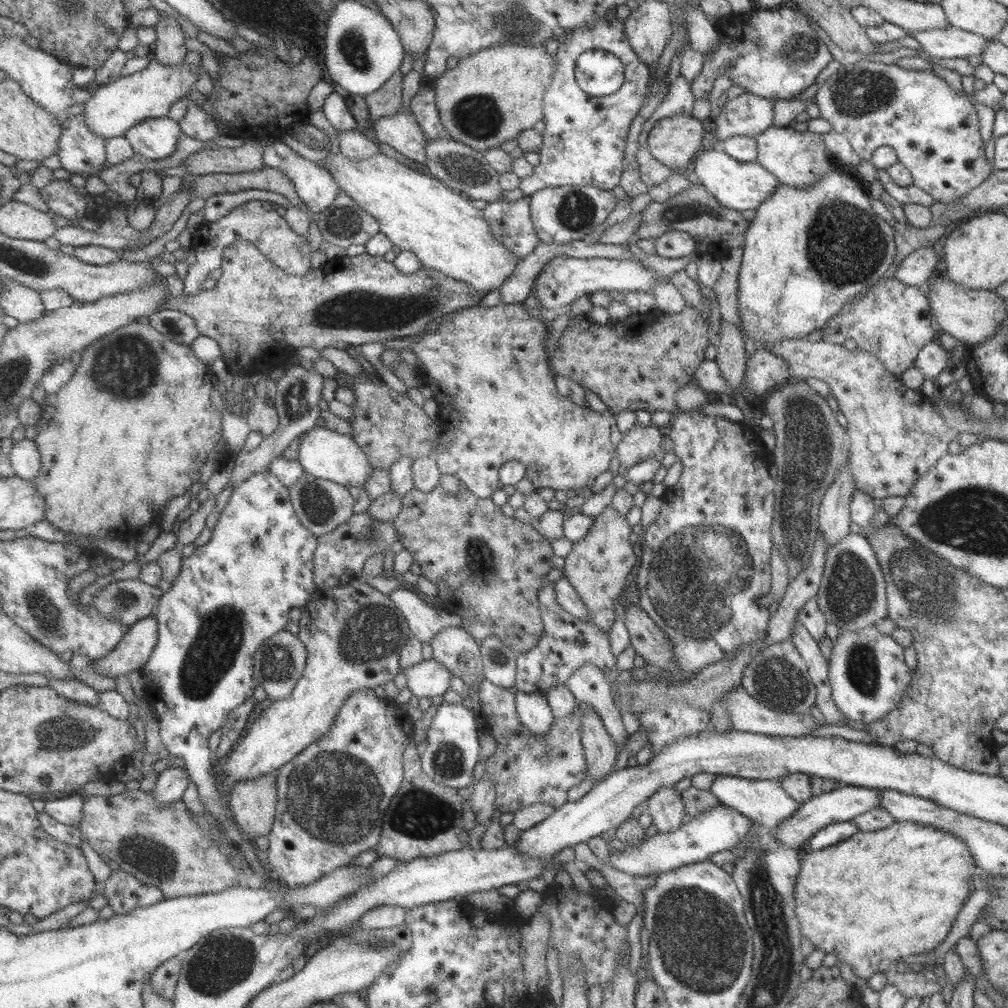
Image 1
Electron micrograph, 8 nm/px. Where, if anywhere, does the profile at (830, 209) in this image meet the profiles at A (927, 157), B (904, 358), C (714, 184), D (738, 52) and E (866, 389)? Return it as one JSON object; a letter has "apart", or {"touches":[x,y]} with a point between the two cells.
{"A":"apart","B":{"touches":[828,319]},"C":{"touches":[769,196]},"D":"apart","E":{"touches":[784,339]}}

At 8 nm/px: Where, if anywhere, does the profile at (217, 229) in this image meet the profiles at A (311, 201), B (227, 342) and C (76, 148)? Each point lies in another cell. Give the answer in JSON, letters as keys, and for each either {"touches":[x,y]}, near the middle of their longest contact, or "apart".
{"A":"apart","B":{"touches":[263,255]},"C":"apart"}

